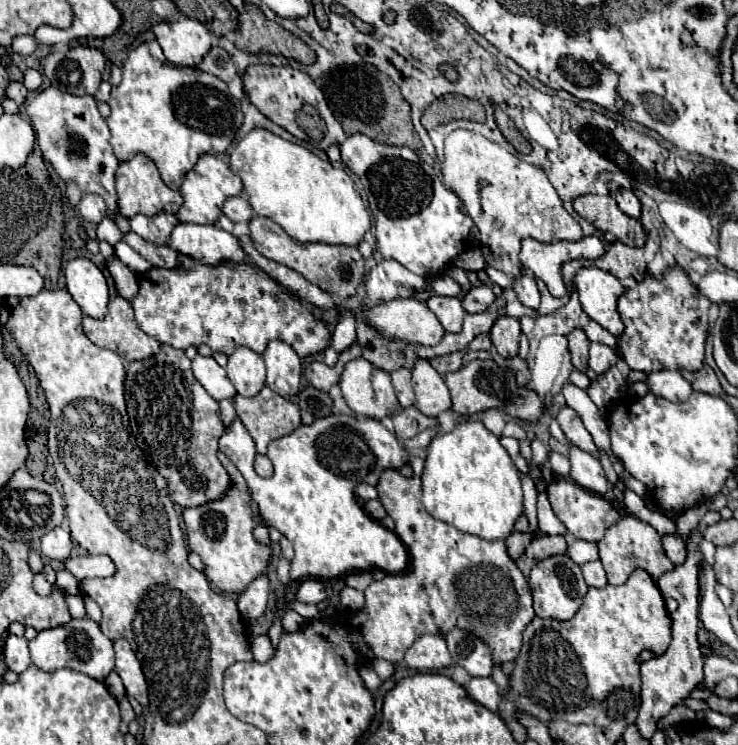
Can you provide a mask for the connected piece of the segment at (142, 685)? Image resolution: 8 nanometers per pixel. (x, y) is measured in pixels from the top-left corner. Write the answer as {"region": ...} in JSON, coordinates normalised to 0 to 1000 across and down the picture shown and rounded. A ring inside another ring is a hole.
{"region":[[[161,856],[153,862],[156,867],[156,881],[159,881],[159,891],[156,899],[164,907],[172,934],[180,934],[194,950],[199,950],[202,937],[199,937],[199,915],[191,899],[191,891],[183,881],[183,875],[178,872],[175,862],[169,856]]]}

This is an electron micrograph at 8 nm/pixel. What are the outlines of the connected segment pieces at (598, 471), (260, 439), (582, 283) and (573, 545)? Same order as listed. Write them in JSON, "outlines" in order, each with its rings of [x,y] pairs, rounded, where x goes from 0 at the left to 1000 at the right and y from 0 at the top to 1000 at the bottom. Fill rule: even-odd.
{"outlines":[[[[774,599],[774,642],[790,652],[798,660],[820,663],[822,660],[822,642],[809,615],[801,615],[801,609],[785,604],[782,599]]],[[[356,521],[346,533],[329,533],[320,529],[317,533],[317,544],[322,561],[335,574],[347,596],[350,609],[360,611],[363,596],[381,588],[386,583],[394,583],[400,574],[408,572],[408,558],[405,558],[405,545],[400,545],[397,540],[386,537],[383,532],[378,532],[375,526],[370,526],[367,521]]],[[[787,360],[779,368],[779,384],[785,392],[785,403],[790,416],[801,430],[814,435],[833,451],[841,451],[847,438],[836,416],[836,403],[847,395],[847,384],[836,370],[814,360]]],[[[774,722],[771,725],[771,736],[768,736],[768,746],[779,757],[801,754],[801,749],[812,749],[809,746],[809,728],[795,728],[795,725],[785,725],[785,722]]]]}

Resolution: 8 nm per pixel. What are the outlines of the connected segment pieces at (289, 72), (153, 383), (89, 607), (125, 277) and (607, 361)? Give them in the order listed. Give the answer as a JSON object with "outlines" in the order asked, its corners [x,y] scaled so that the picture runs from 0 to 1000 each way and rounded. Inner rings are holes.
{"outlines":[[[[337,89],[335,99],[329,102],[329,118],[335,132],[362,153],[373,166],[383,169],[389,177],[394,177],[405,188],[424,188],[435,201],[440,201],[449,193],[462,193],[470,180],[465,177],[457,158],[449,153],[449,148],[435,145],[440,140],[438,123],[424,113],[424,107],[397,91],[386,89]]],[[[218,464],[213,478],[178,486],[169,507],[172,553],[178,577],[194,612],[226,644],[229,663],[245,682],[275,679],[299,671],[316,644],[294,617],[294,593],[299,588],[297,542],[264,510],[259,483],[248,470]]],[[[112,800],[114,812],[117,816],[118,827],[126,834],[136,836],[138,830],[137,817],[133,811],[119,800]]],[[[153,346],[150,352],[145,352],[145,360],[156,376],[156,384],[161,389],[161,395],[169,400],[169,403],[180,403],[183,395],[188,392],[188,379],[186,379],[186,368],[178,365],[161,346]]],[[[812,459],[801,462],[801,472],[798,472],[798,494],[809,502],[820,502],[828,491],[836,489],[836,478],[825,464],[817,464]]]]}

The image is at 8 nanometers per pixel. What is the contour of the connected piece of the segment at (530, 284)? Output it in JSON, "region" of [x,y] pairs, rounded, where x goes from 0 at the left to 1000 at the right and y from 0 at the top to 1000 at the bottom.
{"region":[[[711,365],[711,368],[703,373],[703,379],[698,379],[695,389],[698,389],[703,405],[709,405],[709,408],[711,408],[714,413],[720,413],[720,416],[728,416],[728,411],[730,411],[730,389],[728,389],[725,373],[722,373],[717,365]]]}

